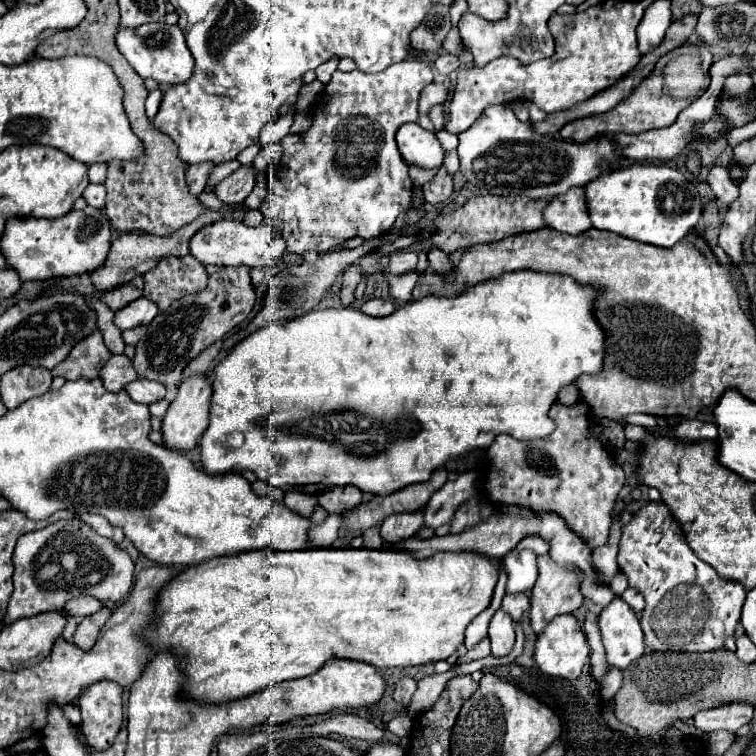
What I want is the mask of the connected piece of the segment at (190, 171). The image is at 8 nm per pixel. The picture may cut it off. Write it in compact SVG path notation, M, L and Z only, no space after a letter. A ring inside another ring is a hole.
M199 163L199 165L191 165L187 167L187 187L193 195L199 195L203 189L205 189L205 183L207 183L207 177L209 177L209 171L213 169L211 163Z

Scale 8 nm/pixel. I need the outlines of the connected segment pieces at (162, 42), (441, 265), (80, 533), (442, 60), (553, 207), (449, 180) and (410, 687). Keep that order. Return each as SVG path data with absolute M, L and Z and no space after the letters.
M165 21L159 23L145 23L137 29L119 29L117 35L117 47L127 57L131 67L139 73L143 79L155 79L157 83L185 83L193 75L193 55L187 49L185 35L179 29L179 25L167 25Z
M431 247L427 251L427 259L429 259L429 265L435 273L439 273L439 275L451 275L453 273L453 265L449 261L449 255L443 249Z
M73 517L45 529L25 533L13 551L13 595L3 623L61 609L69 599L91 595L101 603L119 603L127 597L135 565L127 551L97 535L87 523Z
M443 53L437 61L435 61L435 71L439 75L453 75L457 69L459 69L459 57L457 55L449 55L449 53Z
M583 187L569 189L567 193L553 197L543 209L543 219L547 227L569 233L569 235L579 235L591 229Z
M439 169L437 175L429 183L423 185L425 203L439 205L439 203L447 201L451 195L453 195L453 177L445 169Z
M403 677L403 679L397 683L397 687L395 687L393 699L395 699L397 703L401 703L403 707L407 707L409 701L411 701L411 697L413 697L413 693L415 693L415 689L417 689L417 681L411 679L411 677Z

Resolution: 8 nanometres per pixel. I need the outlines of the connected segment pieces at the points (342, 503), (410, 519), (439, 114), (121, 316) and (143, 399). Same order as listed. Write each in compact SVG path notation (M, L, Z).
M333 487L319 495L319 503L327 513L345 513L347 509L355 509L355 505L361 503L363 493L357 487Z
M399 513L391 515L381 525L381 537L387 543L397 543L401 539L413 537L423 527L423 513Z
M435 105L433 109L431 109L431 121L433 121L433 125L435 125L435 129L437 131L443 131L443 127L445 127L445 107L443 105Z
M139 297L131 305L115 313L115 325L121 331L135 329L139 325L149 325L157 317L157 313L159 313L159 307L153 301L149 301L147 297Z
M135 379L131 385L125 389L135 401L139 403L155 403L161 397L165 397L165 387L159 385L157 381L147 381L147 379Z

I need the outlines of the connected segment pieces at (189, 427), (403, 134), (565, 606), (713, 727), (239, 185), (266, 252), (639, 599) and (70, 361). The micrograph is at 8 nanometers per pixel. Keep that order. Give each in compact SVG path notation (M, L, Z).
M195 375L179 385L179 395L175 401L169 405L163 421L161 421L161 435L163 435L163 445L167 449L179 449L179 451L189 451L199 445L199 439L203 431L209 425L209 401L211 401L211 385L207 383L205 375Z
M405 123L397 131L399 153L407 165L417 167L441 167L445 151L435 133L423 129L419 123Z
M549 553L539 555L537 565L539 577L531 589L531 627L541 633L553 617L577 611L585 597L579 591L579 573L555 565Z
M731 703L731 705L721 705L715 709L699 711L695 713L693 721L695 721L695 727L705 733L719 731L719 729L737 733L743 725L747 725L753 719L753 711L755 707L747 703Z
M241 165L241 169L231 173L215 187L215 195L223 203L243 203L255 187L255 175L257 171L253 169L253 165Z
M217 221L205 229L201 229L191 239L191 255L203 263L203 265L217 265L217 267L273 267L279 263L285 255L285 245L279 229L273 229L269 225L259 227L247 227L241 221Z
M625 589L623 595L621 595L621 599L623 599L625 603L629 603L629 607L631 607L635 613L641 613L643 607L645 607L645 599L643 599L643 595L641 595L637 589Z
M95 329L91 337L85 337L83 341L79 341L79 345L75 345L75 349L71 349L71 355L67 355L67 361L61 361L53 369L53 375L55 377L61 375L65 379L79 379L79 377L95 379L99 377L99 369L103 361L109 357L111 353L103 343L101 331Z

